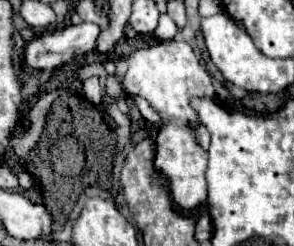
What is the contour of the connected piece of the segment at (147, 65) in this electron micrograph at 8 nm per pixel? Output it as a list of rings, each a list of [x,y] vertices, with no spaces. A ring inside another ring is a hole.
[[[164,40],[160,44],[136,50],[128,58],[128,72],[124,74],[124,90],[128,94],[138,94],[148,100],[148,104],[158,112],[162,124],[156,134],[156,154],[154,166],[160,170],[172,190],[172,200],[182,210],[196,210],[208,204],[206,188],[206,164],[208,152],[198,144],[194,128],[200,124],[196,110],[192,110],[192,98],[216,98],[210,74],[206,72],[202,60],[196,56],[192,46],[184,40]]]

